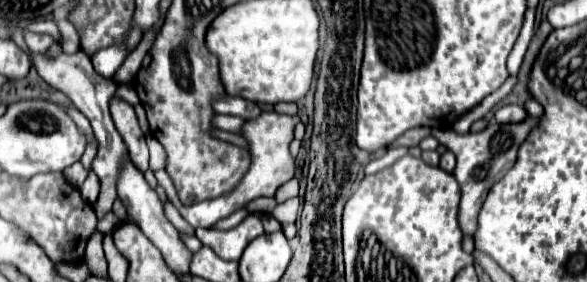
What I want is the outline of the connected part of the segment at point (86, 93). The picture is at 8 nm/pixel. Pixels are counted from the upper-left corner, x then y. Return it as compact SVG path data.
M78 51L74 55L68 53L58 53L56 57L50 57L46 53L30 53L32 65L36 67L38 75L52 87L60 89L90 121L94 135L100 145L98 155L92 161L92 171L100 177L102 183L102 191L112 191L112 179L116 179L116 167L120 167L120 155L124 155L126 145L122 141L122 137L114 127L114 121L110 117L110 99L114 97L116 91L116 83L112 79L104 79L102 75L96 75L90 57L84 51Z

